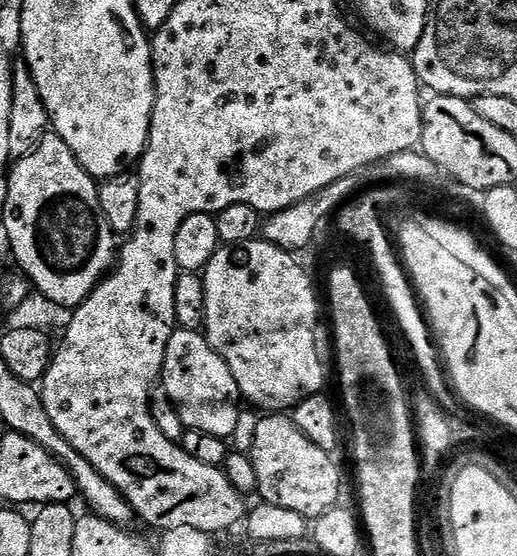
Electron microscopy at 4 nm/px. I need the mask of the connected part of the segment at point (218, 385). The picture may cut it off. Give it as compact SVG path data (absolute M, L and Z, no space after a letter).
M180 328L166 346L162 390L178 410L185 429L193 428L206 434L232 438L242 411L242 397L230 366L210 346L203 331L191 332Z

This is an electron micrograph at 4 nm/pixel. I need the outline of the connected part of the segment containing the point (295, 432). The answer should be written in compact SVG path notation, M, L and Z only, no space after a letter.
M264 414L259 417L250 457L257 474L255 491L263 503L294 510L294 514L302 514L306 518L321 516L337 507L340 472L332 461L335 459L306 438L291 415Z

